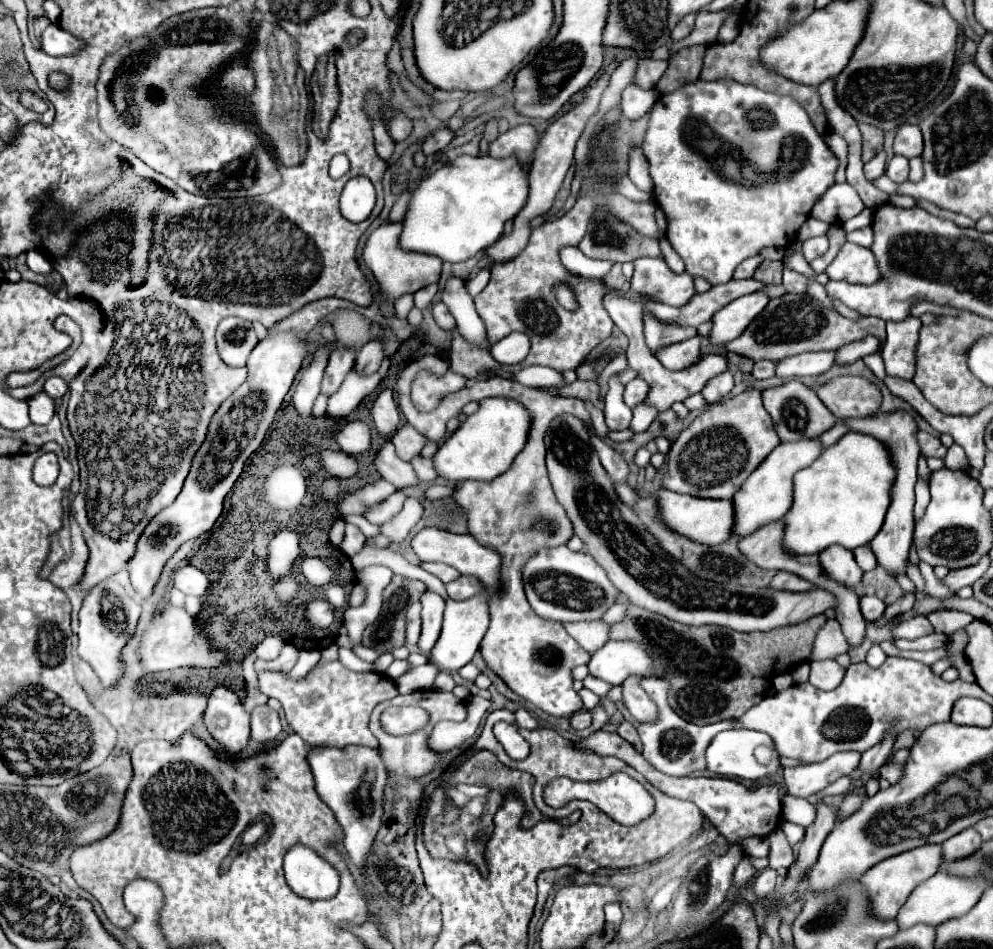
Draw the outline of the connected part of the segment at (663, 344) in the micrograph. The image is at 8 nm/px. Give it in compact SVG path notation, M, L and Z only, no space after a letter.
M646 316L644 322L644 336L646 336L646 344L652 350L652 354L656 354L662 348L668 348L670 344L678 344L682 340L690 340L696 336L694 328L682 328L682 326L670 326L670 324L662 324L650 316Z

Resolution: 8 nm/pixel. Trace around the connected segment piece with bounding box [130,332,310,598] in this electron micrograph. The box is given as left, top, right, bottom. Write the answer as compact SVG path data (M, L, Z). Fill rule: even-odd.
M296 332L268 334L256 344L248 358L246 382L228 400L224 400L224 404L212 416L206 440L192 460L192 468L184 480L182 492L178 494L174 504L164 508L148 524L138 540L138 550L130 560L130 580L142 598L152 594L164 562L178 550L178 546L182 546L186 540L202 536L214 526L216 518L222 512L226 494L232 490L250 454L262 444L266 430L270 428L284 396L294 382L296 372L302 368L302 362L308 354L308 342ZM158 528L174 528L174 536L170 536L170 540L162 540L162 544L154 544L154 532L158 532Z

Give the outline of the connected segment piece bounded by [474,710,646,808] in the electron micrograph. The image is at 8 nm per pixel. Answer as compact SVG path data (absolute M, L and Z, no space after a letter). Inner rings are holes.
M494 710L494 712L490 712L488 718L486 718L486 724L484 724L484 730L482 730L480 738L476 740L474 748L476 748L476 750L490 750L490 752L494 752L494 754L498 756L498 760L500 760L502 764L506 764L508 768L522 770L522 772L528 772L528 774L536 776L536 804L538 804L540 808L546 806L546 804L544 804L544 796L542 796L544 786L546 786L550 780L560 778L560 776L566 776L566 778L570 778L570 780L584 780L584 782L588 782L588 780L606 778L606 776L610 776L612 772L626 772L626 774L630 774L632 778L636 778L640 784L646 784L646 780L642 780L642 774L638 774L638 772L636 772L634 768L630 768L626 762L622 762L622 760L618 760L618 758L596 756L596 754L592 754L592 752L580 752L580 750L572 748L570 740L566 740L564 736L560 736L560 734L558 734L556 730L552 730L552 728L538 728L538 730L522 730L522 728L518 728L518 732L520 732L520 734L528 740L528 744L530 744L530 756L528 756L526 760L516 762L516 760L512 760L512 758L504 752L504 748L500 746L500 742L498 742L498 740L494 738L494 734L492 734L492 726L494 726L498 720L516 724L514 712L510 712L510 710Z

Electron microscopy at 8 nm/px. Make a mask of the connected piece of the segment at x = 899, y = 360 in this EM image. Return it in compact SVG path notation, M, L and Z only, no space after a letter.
M906 318L902 322L886 322L888 340L882 348L882 358L886 364L886 374L912 380L914 376L914 350L918 344L918 330L922 322L920 318Z

